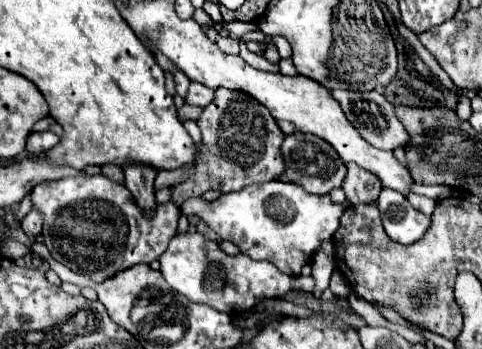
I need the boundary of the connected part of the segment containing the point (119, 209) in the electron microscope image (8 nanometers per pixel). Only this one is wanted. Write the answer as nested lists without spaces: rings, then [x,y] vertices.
[[[86,172],[38,184],[32,190],[32,202],[44,214],[42,236],[54,260],[94,282],[104,282],[134,264],[156,260],[176,234],[180,218],[174,202],[156,204],[154,214],[148,218],[126,184],[114,182],[104,174],[88,176]]]

